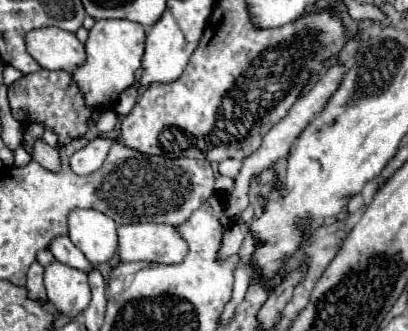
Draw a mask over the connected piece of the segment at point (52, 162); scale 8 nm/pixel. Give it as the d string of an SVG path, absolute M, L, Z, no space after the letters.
M37 139L33 143L33 159L49 171L59 171L59 167L61 167L59 151L55 147L49 147L43 139Z

